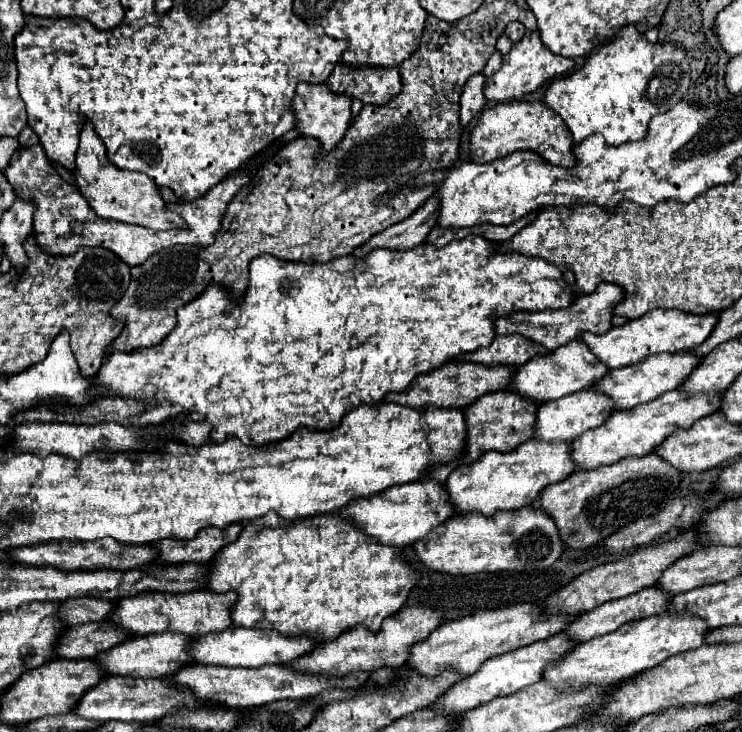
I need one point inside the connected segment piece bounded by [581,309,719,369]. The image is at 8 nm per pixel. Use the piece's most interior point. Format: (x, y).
(659, 331)

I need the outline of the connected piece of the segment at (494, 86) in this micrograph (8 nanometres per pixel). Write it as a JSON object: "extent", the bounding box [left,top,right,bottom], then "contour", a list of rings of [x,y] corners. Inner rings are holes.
{"extent":[483,31,575,103],"contour":[[[527,31],[523,35],[523,39],[517,41],[511,47],[511,51],[503,57],[501,69],[493,77],[489,77],[485,81],[483,95],[485,95],[487,101],[497,101],[497,103],[519,99],[519,97],[523,97],[527,93],[537,91],[545,81],[549,81],[549,79],[553,79],[557,75],[569,73],[573,67],[575,67],[575,61],[571,61],[567,57],[559,57],[559,55],[551,53],[547,47],[543,47],[537,31]]]}

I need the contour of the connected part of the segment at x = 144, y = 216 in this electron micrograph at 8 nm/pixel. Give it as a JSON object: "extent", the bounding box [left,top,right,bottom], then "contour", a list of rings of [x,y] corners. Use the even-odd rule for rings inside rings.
{"extent":[73,121,187,229],"contour":[[[89,121],[85,123],[81,131],[81,141],[77,149],[77,169],[73,171],[73,177],[81,195],[91,205],[91,209],[103,219],[115,219],[115,221],[123,221],[131,225],[141,225],[147,229],[187,227],[183,219],[177,221],[175,215],[167,209],[167,205],[161,199],[159,187],[145,173],[125,171],[111,165],[111,161],[105,155],[105,145],[99,139],[99,135],[93,131]]]}

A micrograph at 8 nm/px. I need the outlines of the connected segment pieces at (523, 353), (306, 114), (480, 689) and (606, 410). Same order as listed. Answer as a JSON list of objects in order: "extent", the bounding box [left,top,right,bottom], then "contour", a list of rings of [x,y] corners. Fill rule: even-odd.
[{"extent":[461,335,547,365],"contour":[[[497,335],[489,347],[481,347],[461,359],[481,365],[519,365],[535,355],[547,355],[547,349],[539,343],[531,343],[523,335]]]},{"extent":[291,83,351,151],"contour":[[[299,83],[295,99],[291,101],[291,111],[295,111],[295,129],[301,133],[301,137],[317,139],[321,151],[331,151],[343,139],[351,123],[351,99],[347,99],[347,95],[331,95],[331,91],[327,91],[327,85]]]},{"extent":[433,633,577,715],"contour":[[[559,633],[559,635],[549,637],[545,641],[537,641],[533,645],[527,645],[527,647],[521,647],[521,649],[503,653],[499,657],[493,657],[487,663],[483,663],[477,673],[473,673],[471,677],[461,679],[459,683],[455,683],[433,705],[433,709],[439,711],[439,713],[455,713],[455,715],[461,715],[463,711],[469,711],[469,709],[479,707],[479,703],[489,703],[491,699],[497,699],[501,695],[513,695],[515,691],[541,681],[543,679],[543,667],[547,667],[551,663],[559,663],[559,659],[563,659],[563,655],[567,655],[567,651],[575,649],[575,645],[577,643],[571,637]]]},{"extent":[535,389,615,441],"contour":[[[583,389],[579,393],[565,395],[555,401],[547,401],[539,407],[537,411],[537,423],[535,423],[535,439],[543,441],[573,441],[577,439],[583,431],[595,429],[607,421],[607,417],[615,411],[611,407],[611,399],[607,395],[595,391],[595,389]]]}]

